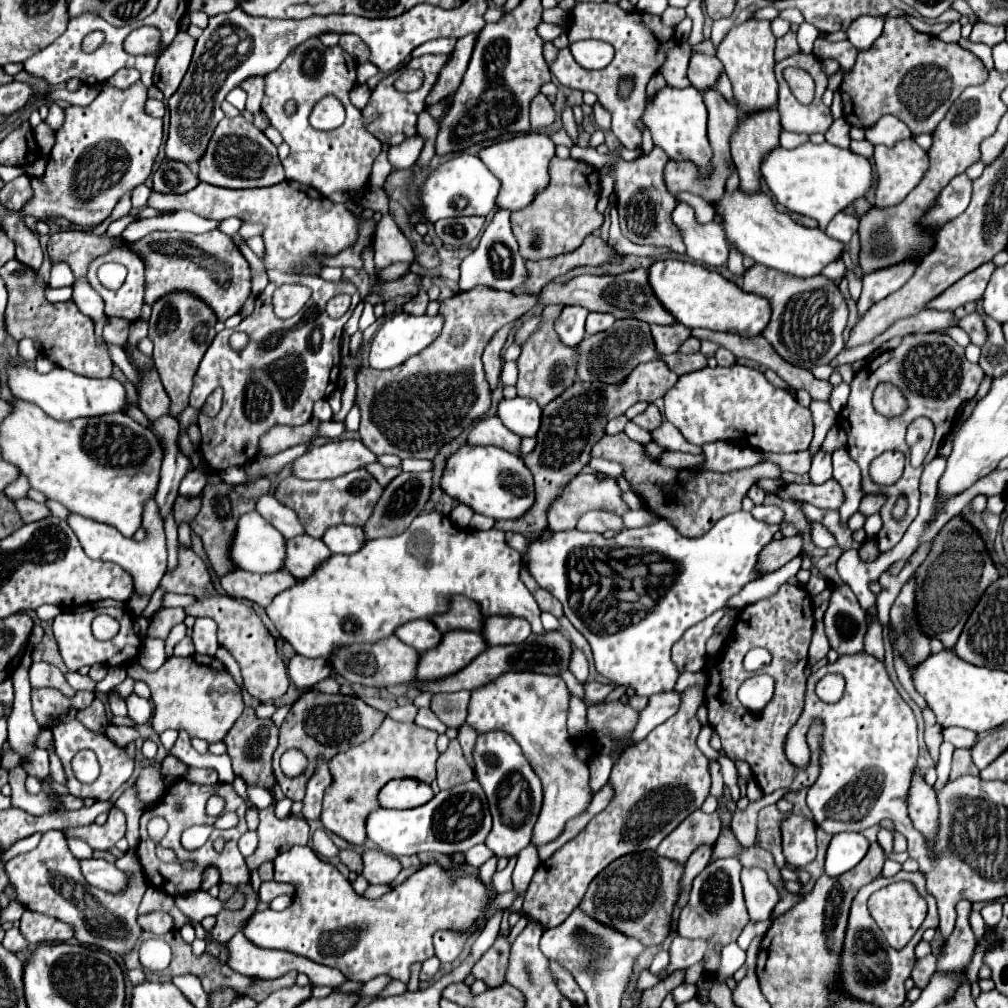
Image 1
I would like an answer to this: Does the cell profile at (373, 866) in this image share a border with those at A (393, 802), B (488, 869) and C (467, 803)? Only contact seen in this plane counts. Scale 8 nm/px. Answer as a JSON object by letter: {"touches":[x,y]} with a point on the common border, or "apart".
{"A":"apart","B":"apart","C":{"touches":[387,852]}}

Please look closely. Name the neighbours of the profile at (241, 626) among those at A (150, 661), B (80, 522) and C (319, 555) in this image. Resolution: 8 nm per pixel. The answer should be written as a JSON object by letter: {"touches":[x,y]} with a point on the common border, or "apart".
{"A":"apart","B":{"touches":[161,578]},"C":"apart"}

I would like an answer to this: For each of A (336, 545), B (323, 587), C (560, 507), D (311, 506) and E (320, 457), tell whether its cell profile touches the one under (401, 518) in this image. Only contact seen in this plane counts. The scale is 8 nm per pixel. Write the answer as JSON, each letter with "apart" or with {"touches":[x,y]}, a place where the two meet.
{"A":{"touches":[363,533]},"B":{"touches":[398,534]},"C":"apart","D":{"touches":[373,507]},"E":"apart"}

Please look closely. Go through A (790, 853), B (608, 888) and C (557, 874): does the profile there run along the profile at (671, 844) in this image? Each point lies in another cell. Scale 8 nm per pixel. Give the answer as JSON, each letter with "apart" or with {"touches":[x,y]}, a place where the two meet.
{"A":"apart","B":{"touches":[668,858]},"C":{"touches":[676,826]}}

